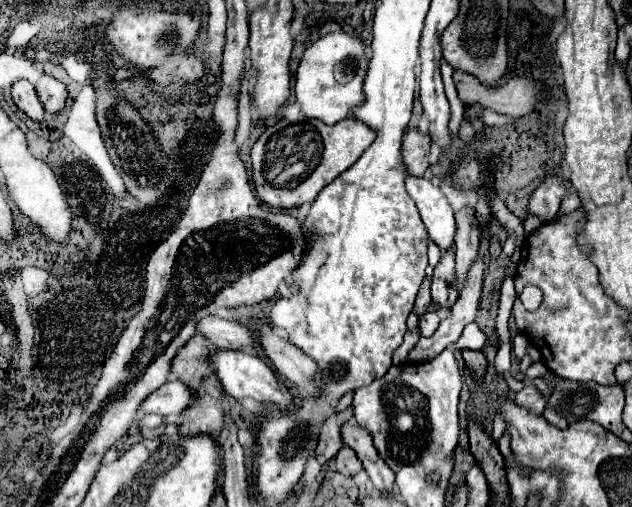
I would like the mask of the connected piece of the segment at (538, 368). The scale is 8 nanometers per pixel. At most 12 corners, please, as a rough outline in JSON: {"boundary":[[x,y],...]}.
{"boundary":[[542,361],[533,363],[525,373],[515,379],[542,377],[547,367]]}

